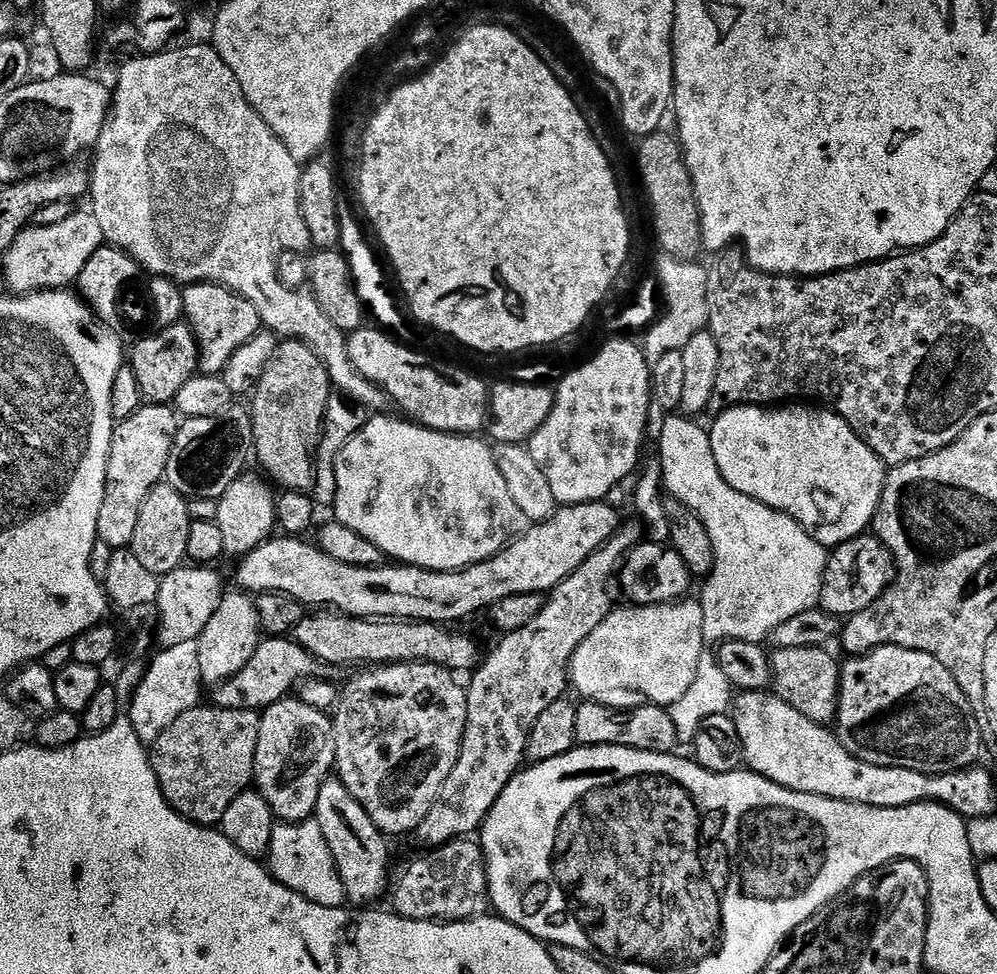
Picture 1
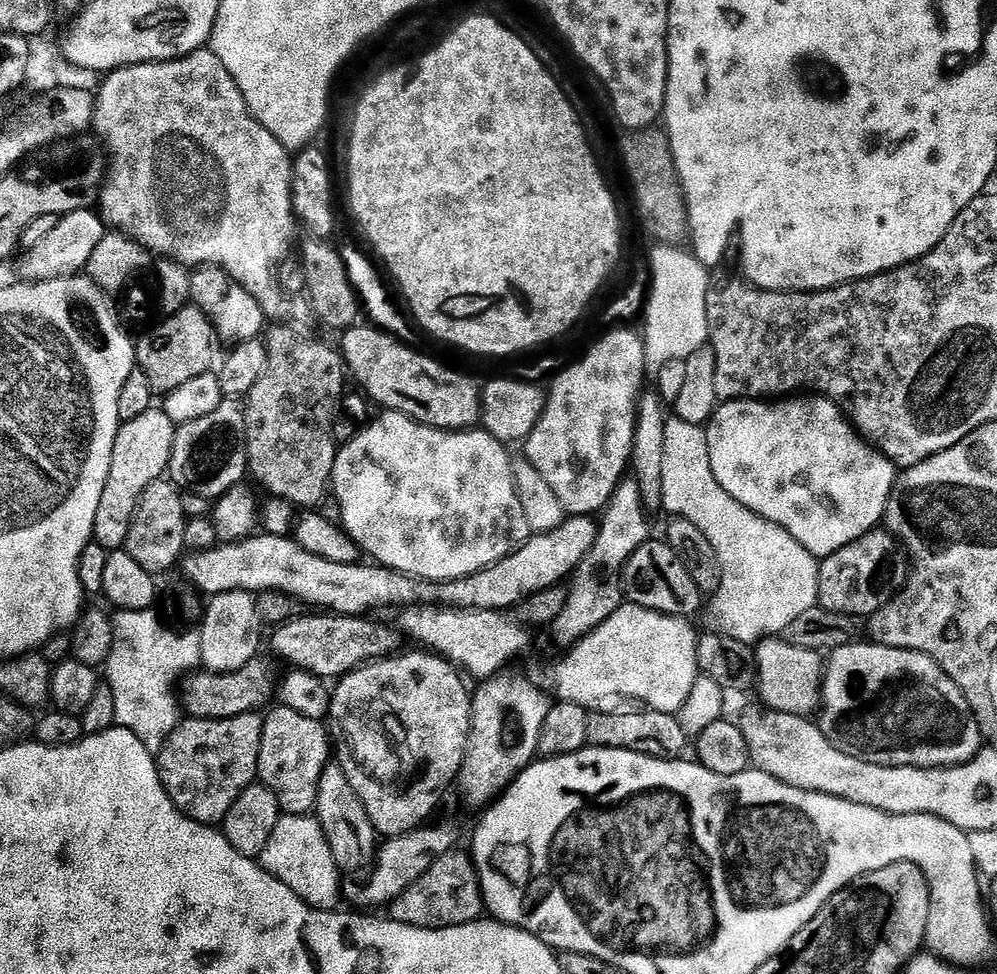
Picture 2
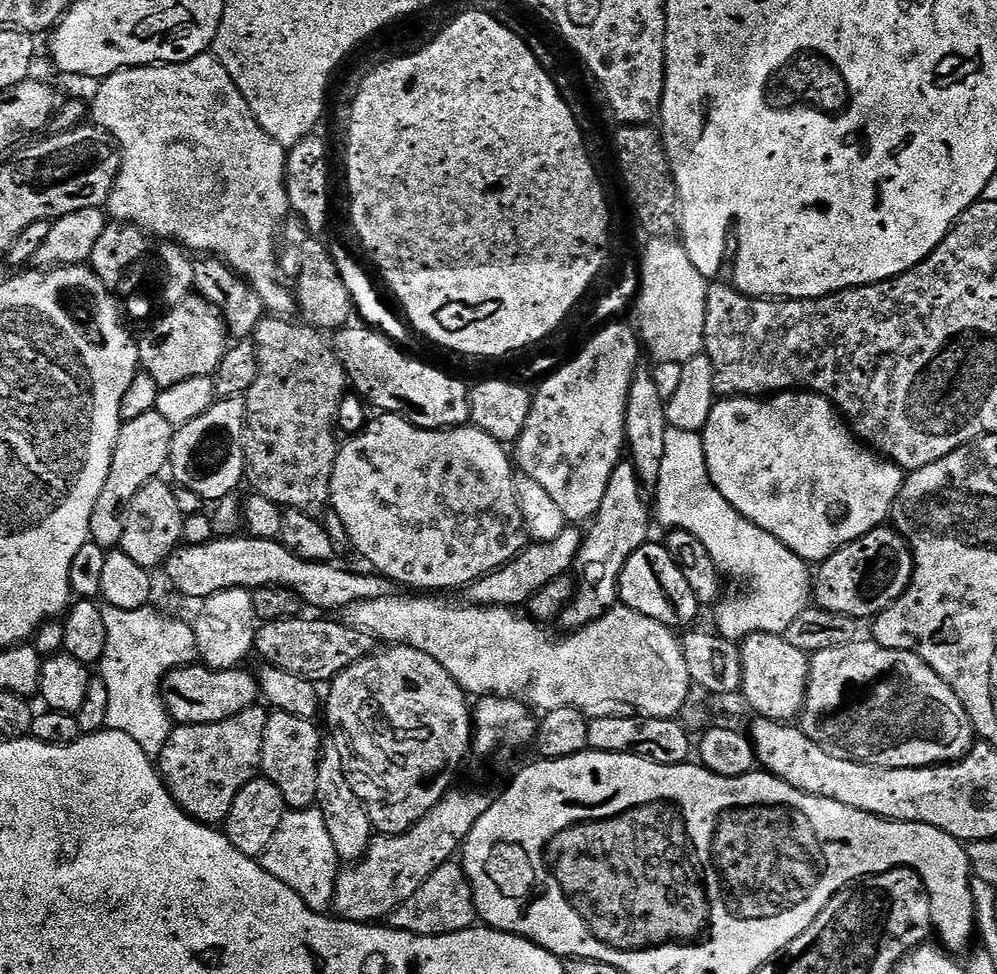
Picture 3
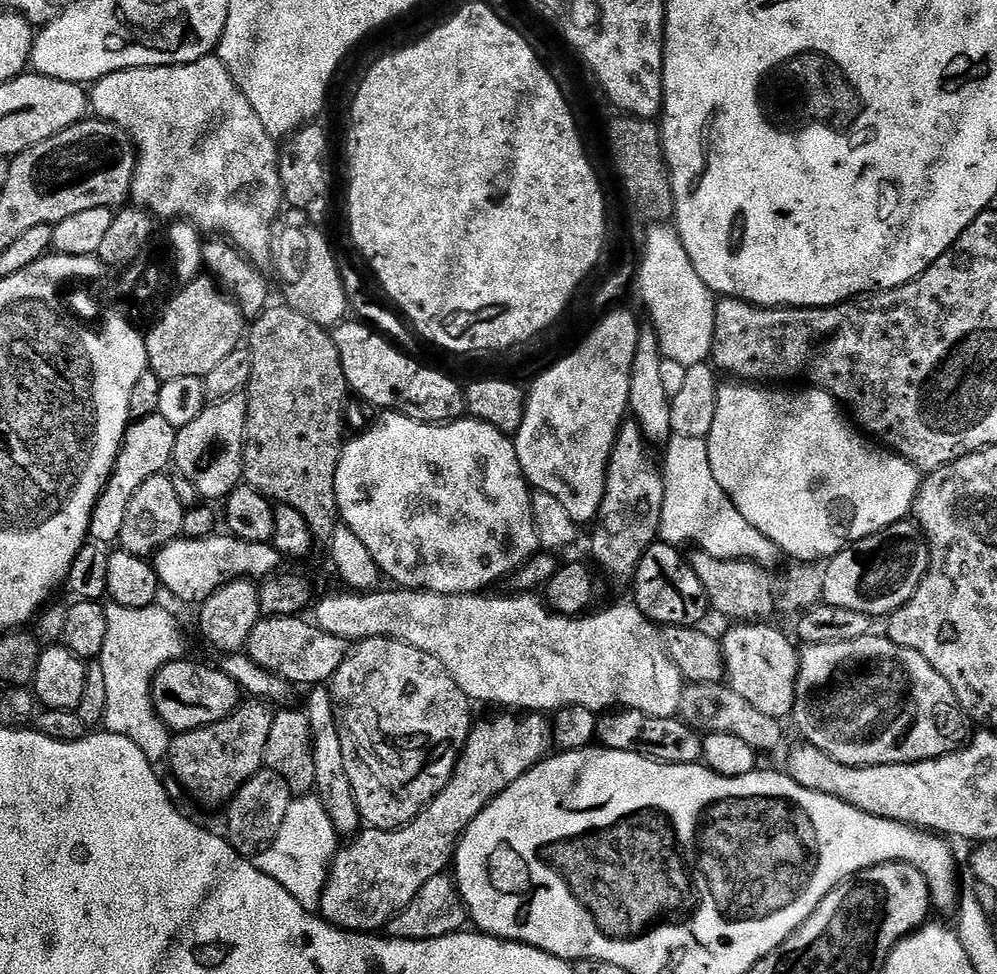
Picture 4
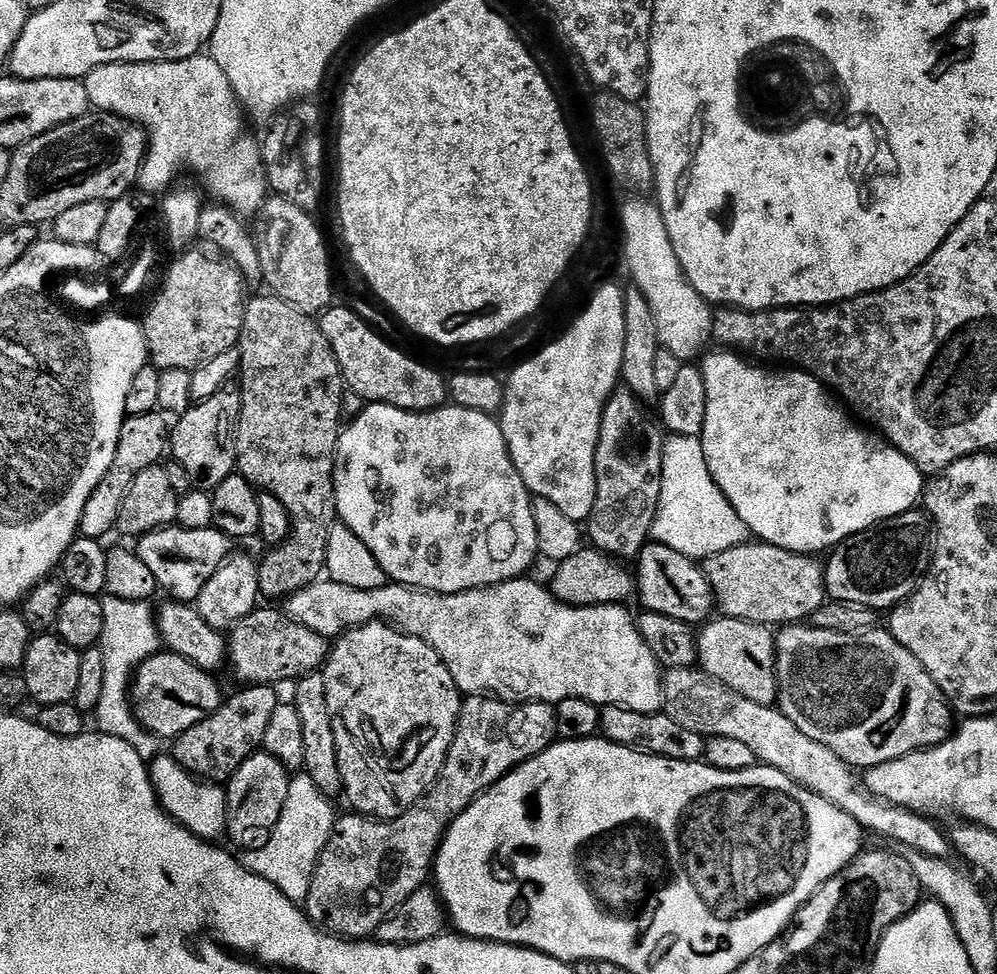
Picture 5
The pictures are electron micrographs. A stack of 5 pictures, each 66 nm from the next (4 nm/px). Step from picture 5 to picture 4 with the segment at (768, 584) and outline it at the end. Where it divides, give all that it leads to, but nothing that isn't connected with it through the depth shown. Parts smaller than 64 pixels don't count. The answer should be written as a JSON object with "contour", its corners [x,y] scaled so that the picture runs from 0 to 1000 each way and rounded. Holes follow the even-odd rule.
{"contour":[[[695,562],[689,568],[690,580],[700,589],[700,598],[710,611],[713,627],[731,632],[734,639],[758,639],[763,634],[774,634],[777,628],[801,630],[807,624],[817,624],[826,611],[826,589],[817,578],[794,577],[783,591],[773,591],[767,580],[753,575],[725,575],[708,569],[703,563]],[[746,591],[750,591],[750,604],[746,601]],[[750,608],[750,612],[748,611]]]}

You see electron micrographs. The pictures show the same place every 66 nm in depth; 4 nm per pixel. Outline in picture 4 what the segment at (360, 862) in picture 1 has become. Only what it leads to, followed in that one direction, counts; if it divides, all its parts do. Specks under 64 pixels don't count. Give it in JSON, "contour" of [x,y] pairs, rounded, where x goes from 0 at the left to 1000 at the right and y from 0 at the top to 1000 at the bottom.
{"contour":[[[325,704],[314,705],[310,710],[313,711],[310,713],[309,720],[303,724],[303,730],[309,737],[313,755],[313,777],[315,778],[315,799],[317,800],[315,813],[320,817],[327,836],[331,836],[331,844],[335,844],[338,855],[353,856],[362,849],[363,843],[359,823],[355,819],[355,813],[347,795],[347,782],[343,778],[343,762],[339,758],[339,741],[333,713]]]}

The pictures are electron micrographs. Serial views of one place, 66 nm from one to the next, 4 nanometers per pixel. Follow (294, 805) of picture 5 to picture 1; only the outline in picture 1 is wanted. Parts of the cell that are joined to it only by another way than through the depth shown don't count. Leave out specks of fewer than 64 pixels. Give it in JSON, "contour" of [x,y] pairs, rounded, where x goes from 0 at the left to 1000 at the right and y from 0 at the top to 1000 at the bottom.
{"contour":[[[316,841],[302,842],[300,846],[278,845],[271,860],[267,887],[279,907],[290,912],[292,916],[298,916],[312,928],[328,932],[346,931],[343,901],[331,877],[331,869],[327,869],[327,860],[323,860],[323,848],[319,848]]]}

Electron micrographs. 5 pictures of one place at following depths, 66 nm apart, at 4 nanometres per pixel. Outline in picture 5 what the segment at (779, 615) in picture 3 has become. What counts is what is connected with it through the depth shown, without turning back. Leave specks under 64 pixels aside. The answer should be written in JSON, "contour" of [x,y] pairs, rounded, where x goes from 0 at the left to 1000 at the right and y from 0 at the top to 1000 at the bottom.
{"contour":[[[671,447],[666,453],[662,514],[653,553],[699,577],[751,557],[748,536],[740,532],[736,520],[732,520],[728,507],[724,507],[708,478],[708,466],[701,448]]]}

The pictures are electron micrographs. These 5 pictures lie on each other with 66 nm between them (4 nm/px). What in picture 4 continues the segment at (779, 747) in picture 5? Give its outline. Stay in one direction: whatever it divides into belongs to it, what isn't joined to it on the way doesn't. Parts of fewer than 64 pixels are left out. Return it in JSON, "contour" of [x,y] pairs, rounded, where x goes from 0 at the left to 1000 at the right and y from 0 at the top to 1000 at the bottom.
{"contour":[[[694,700],[686,707],[682,717],[681,738],[697,747],[703,754],[723,752],[736,754],[744,758],[744,762],[752,762],[759,773],[766,774],[782,764],[783,740],[777,735],[764,733],[764,729],[756,729],[744,713],[737,710],[729,701],[711,702],[709,700]]]}

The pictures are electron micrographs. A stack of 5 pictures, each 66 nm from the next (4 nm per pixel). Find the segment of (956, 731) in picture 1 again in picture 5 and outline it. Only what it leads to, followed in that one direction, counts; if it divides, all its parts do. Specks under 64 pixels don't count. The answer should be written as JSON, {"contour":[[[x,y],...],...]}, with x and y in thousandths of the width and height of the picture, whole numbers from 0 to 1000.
{"contour":[[[813,643],[783,644],[778,653],[782,732],[792,737],[808,758],[828,766],[842,780],[862,791],[885,786],[885,782],[897,782],[909,774],[922,772],[924,768],[938,768],[950,760],[957,747],[957,732],[933,692],[927,690],[921,676],[917,676],[917,671],[906,665],[894,651],[887,651],[883,661],[876,665],[863,657],[866,656],[855,651]]]}

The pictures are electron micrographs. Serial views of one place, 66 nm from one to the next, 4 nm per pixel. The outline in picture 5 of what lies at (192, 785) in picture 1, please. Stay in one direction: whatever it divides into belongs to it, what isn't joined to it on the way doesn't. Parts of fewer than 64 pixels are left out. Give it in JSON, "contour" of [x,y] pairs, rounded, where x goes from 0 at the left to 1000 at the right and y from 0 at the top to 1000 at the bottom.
{"contour":[[[249,704],[241,709],[243,710],[239,711],[238,715],[231,716],[230,719],[228,716],[227,722],[222,725],[218,731],[214,731],[206,734],[204,737],[198,738],[198,741],[194,747],[184,752],[182,756],[178,756],[175,761],[175,767],[177,767],[177,769],[175,769],[175,775],[177,781],[179,781],[186,791],[192,793],[194,797],[206,803],[228,803],[232,801],[233,796],[237,794],[244,786],[244,784],[251,779],[253,775],[255,775],[255,773],[262,771],[265,759],[267,758],[267,745],[271,745],[271,736],[275,734],[275,729],[278,725],[283,722],[282,716],[277,716],[278,707],[273,704]]]}

